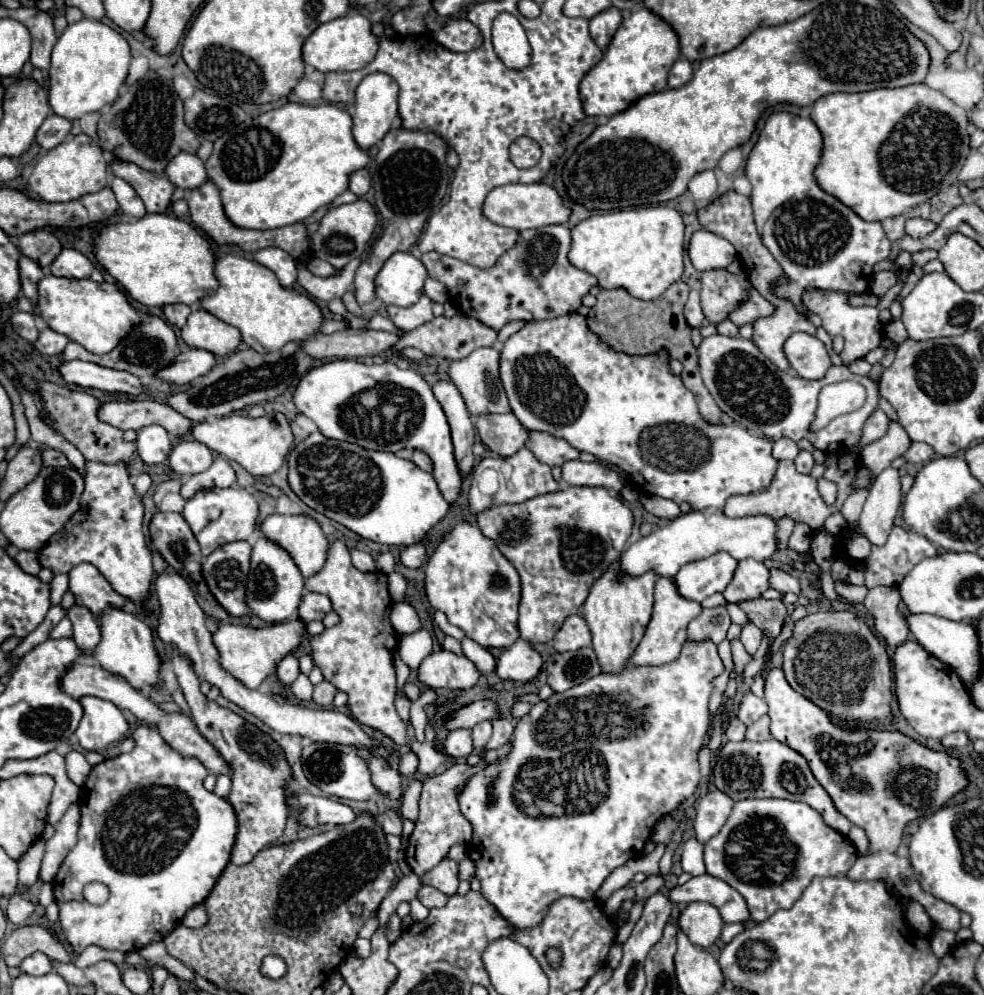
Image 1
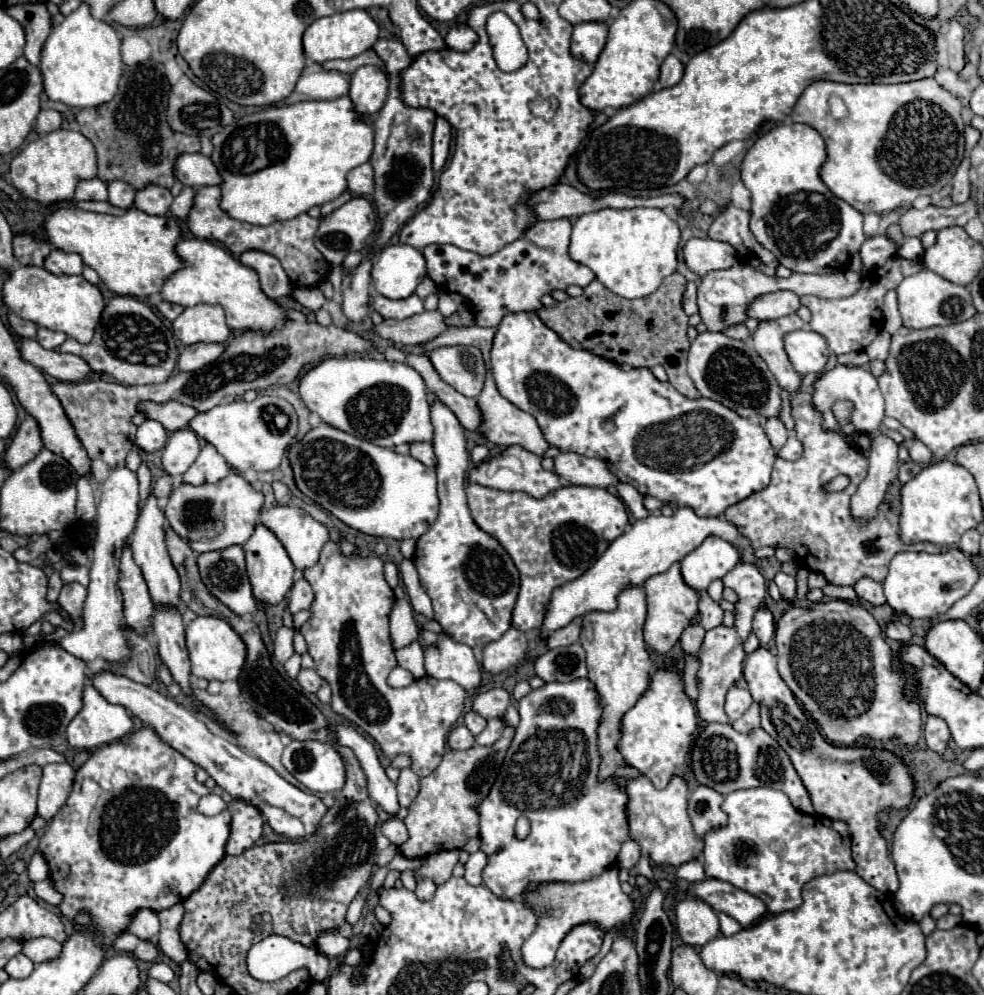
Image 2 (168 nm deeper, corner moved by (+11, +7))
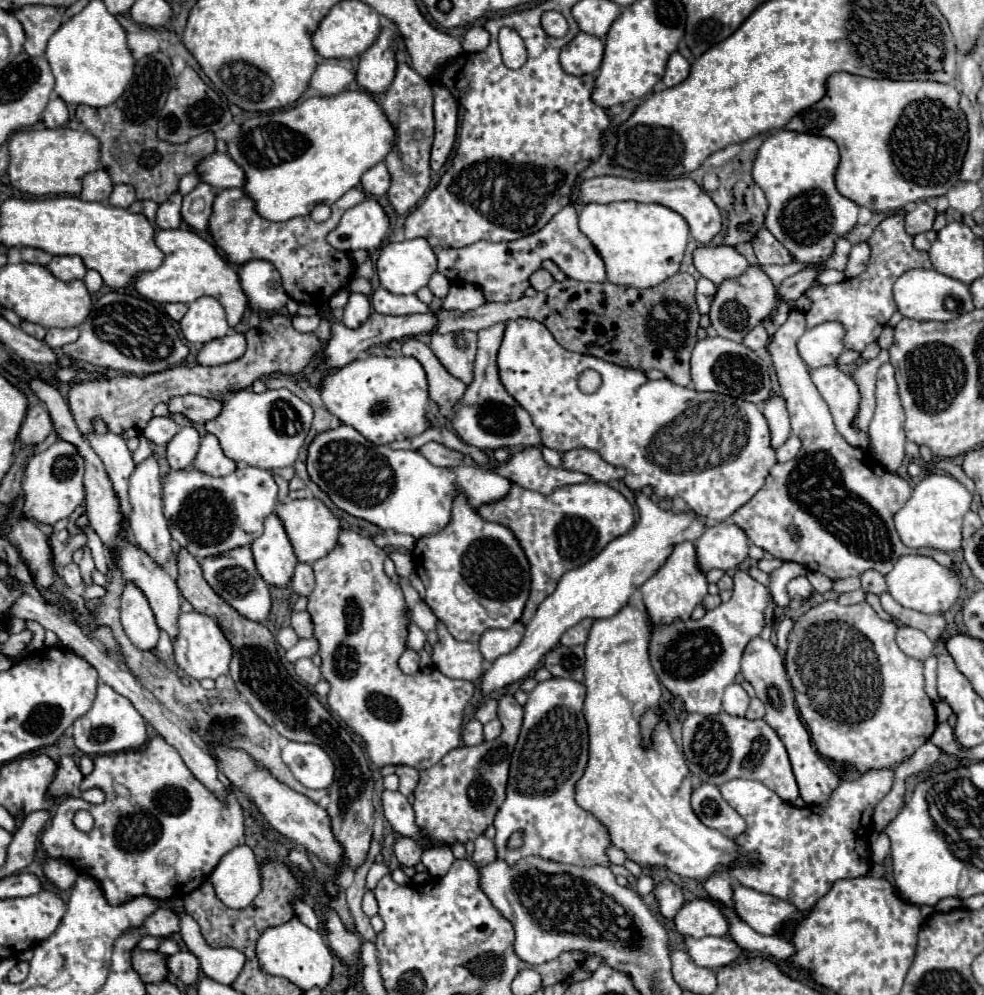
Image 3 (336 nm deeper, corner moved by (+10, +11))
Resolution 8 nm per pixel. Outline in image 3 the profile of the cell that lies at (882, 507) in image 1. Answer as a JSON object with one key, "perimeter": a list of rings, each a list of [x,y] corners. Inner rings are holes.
{"perimeter":[[[882,364],[882,368],[878,368],[878,380],[876,380],[876,412],[874,412],[874,418],[870,422],[868,434],[870,434],[874,458],[886,470],[898,470],[902,466],[904,456],[906,456],[904,454],[906,436],[904,436],[904,410],[900,406],[898,388],[896,388],[896,380],[894,380],[894,368],[890,364]]]}

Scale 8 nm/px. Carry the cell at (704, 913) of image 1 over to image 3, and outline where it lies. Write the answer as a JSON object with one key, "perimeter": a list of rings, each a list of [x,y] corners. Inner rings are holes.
{"perimeter":[[[702,898],[686,902],[674,918],[674,926],[682,936],[692,938],[724,936],[728,932],[728,922],[720,908],[714,902]]]}

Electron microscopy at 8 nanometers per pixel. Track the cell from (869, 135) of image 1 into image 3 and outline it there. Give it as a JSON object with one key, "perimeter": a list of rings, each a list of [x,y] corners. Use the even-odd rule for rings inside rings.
{"perimeter":[[[838,72],[838,74],[832,74],[826,82],[826,94],[822,100],[818,100],[814,104],[814,108],[794,116],[786,126],[796,126],[796,130],[802,130],[802,132],[812,132],[812,134],[820,134],[820,136],[826,136],[830,140],[834,140],[838,144],[838,150],[840,150],[840,164],[836,168],[836,174],[834,174],[834,180],[836,180],[836,188],[842,196],[846,196],[848,200],[856,202],[858,206],[866,206],[870,208],[872,212],[886,212],[886,210],[898,210],[902,208],[904,204],[908,202],[916,202],[916,200],[926,200],[926,198],[932,198],[932,196],[942,196],[946,194],[956,182],[958,182],[958,172],[960,172],[960,166],[962,166],[962,158],[966,154],[966,134],[968,134],[968,128],[966,128],[966,118],[964,118],[964,112],[960,110],[958,106],[958,100],[960,100],[960,94],[958,90],[952,86],[952,84],[942,84],[942,82],[930,82],[930,80],[924,80],[924,82],[896,82],[896,80],[872,80],[872,78],[864,78],[864,76],[854,76],[854,74],[848,74],[848,72]]]}

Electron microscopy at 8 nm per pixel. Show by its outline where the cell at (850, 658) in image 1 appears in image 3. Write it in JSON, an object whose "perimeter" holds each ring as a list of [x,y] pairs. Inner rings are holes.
{"perimeter":[[[826,600],[794,622],[784,658],[786,672],[794,688],[796,706],[804,724],[810,728],[818,754],[836,766],[854,766],[856,770],[898,766],[936,728],[936,712],[924,692],[924,666],[896,646],[896,630],[898,626],[894,622],[882,620],[866,602],[842,606],[836,600]]]}

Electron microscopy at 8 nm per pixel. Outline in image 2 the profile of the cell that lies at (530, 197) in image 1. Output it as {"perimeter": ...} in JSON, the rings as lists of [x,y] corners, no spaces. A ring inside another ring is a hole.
{"perimeter":[[[557,184],[553,188],[545,188],[541,192],[537,192],[535,196],[531,196],[531,206],[533,212],[537,212],[539,220],[557,220],[557,218],[571,218],[571,216],[581,216],[587,212],[597,212],[603,208],[637,208],[637,206],[655,206],[655,208],[673,208],[677,212],[681,212],[685,198],[681,194],[661,194],[661,196],[649,196],[649,198],[641,198],[641,196],[627,196],[627,194],[619,194],[619,192],[607,192],[603,196],[589,196],[579,192],[573,186],[567,184]]]}

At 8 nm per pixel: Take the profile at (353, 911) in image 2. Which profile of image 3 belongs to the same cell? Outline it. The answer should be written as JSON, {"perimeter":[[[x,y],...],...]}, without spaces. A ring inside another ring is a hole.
{"perimeter":[[[372,864],[370,872],[368,872],[368,880],[366,880],[366,890],[372,890],[372,888],[376,886],[376,882],[378,882],[384,874],[388,874],[388,872],[390,872],[390,870],[388,870],[386,864]]]}

